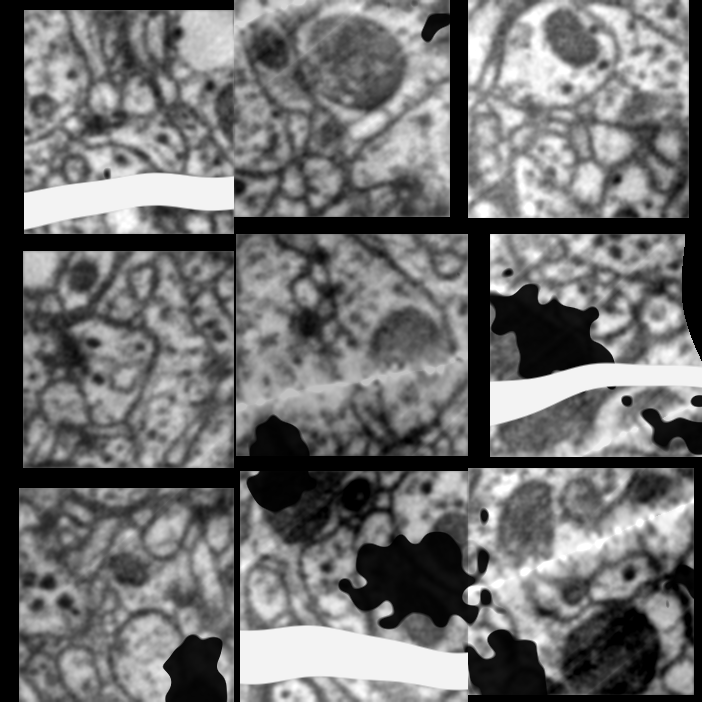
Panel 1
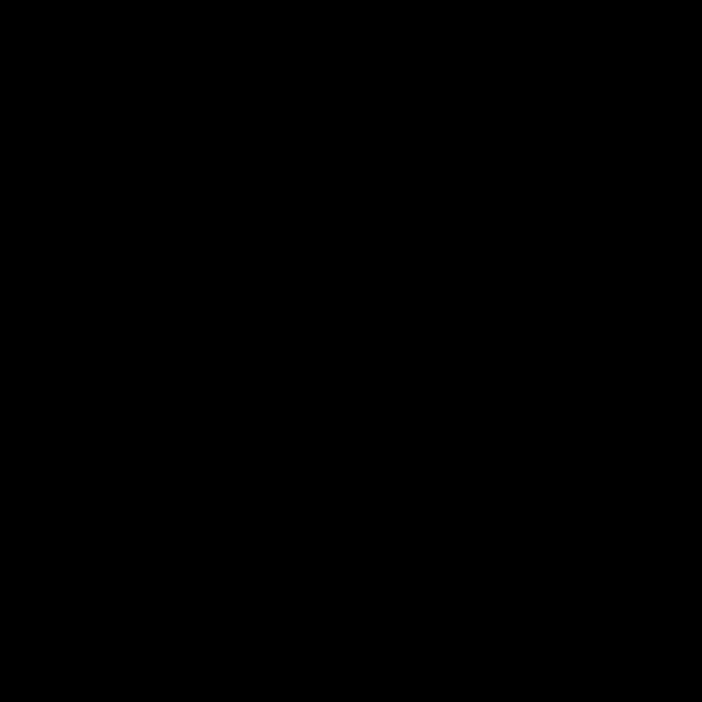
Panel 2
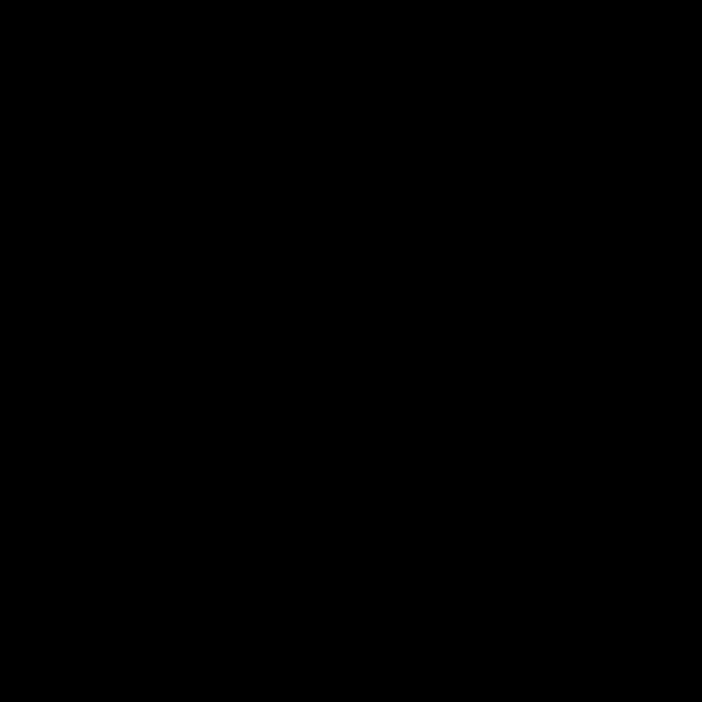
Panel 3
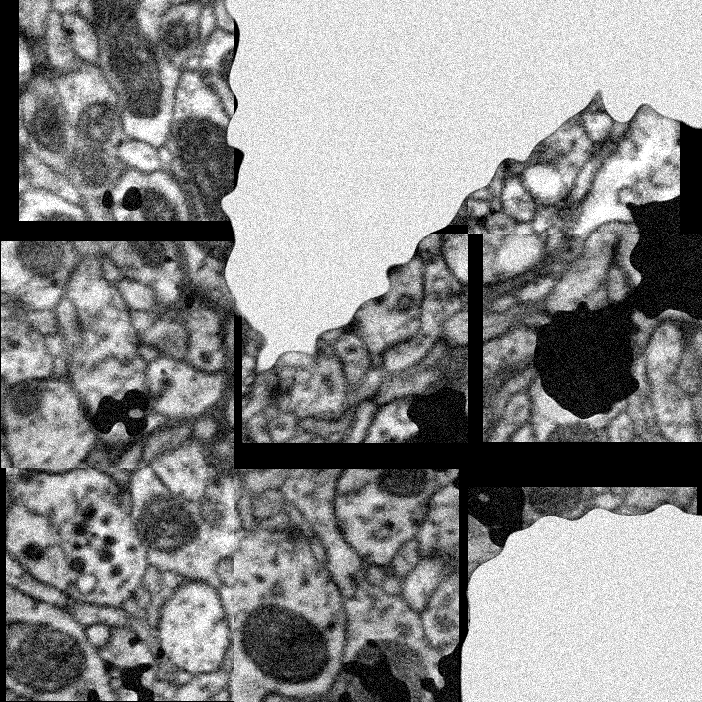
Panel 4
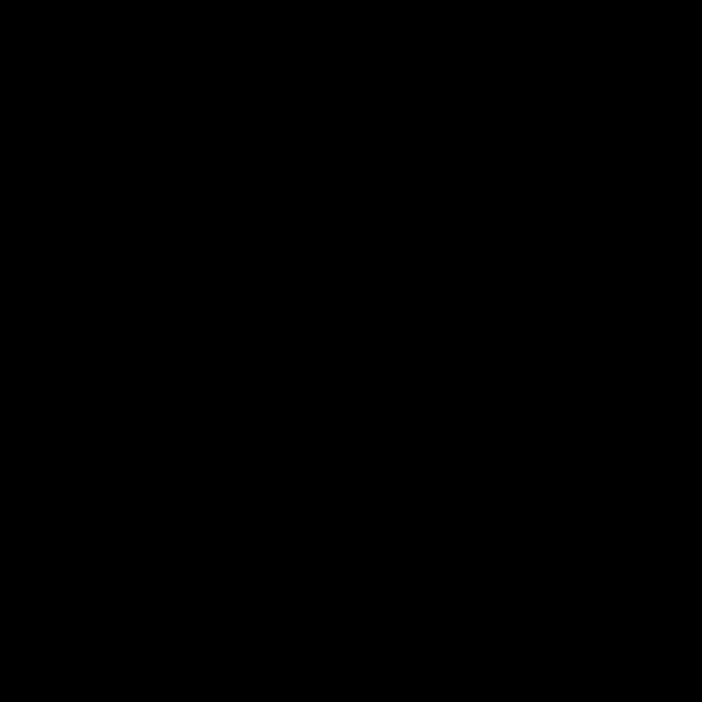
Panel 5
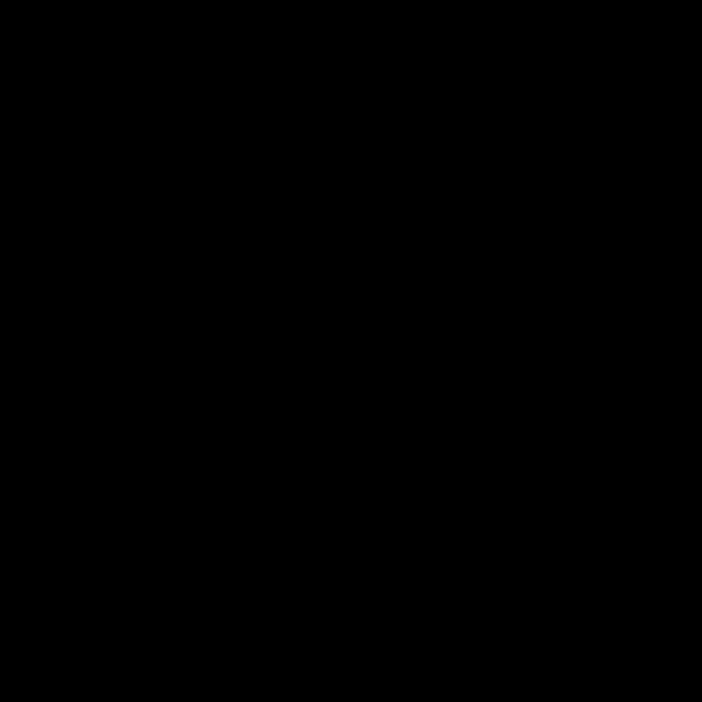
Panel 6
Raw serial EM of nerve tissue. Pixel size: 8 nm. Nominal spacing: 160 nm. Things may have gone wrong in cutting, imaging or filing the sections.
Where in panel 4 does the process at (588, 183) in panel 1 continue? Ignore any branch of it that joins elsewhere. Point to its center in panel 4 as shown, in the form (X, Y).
(418, 586)

